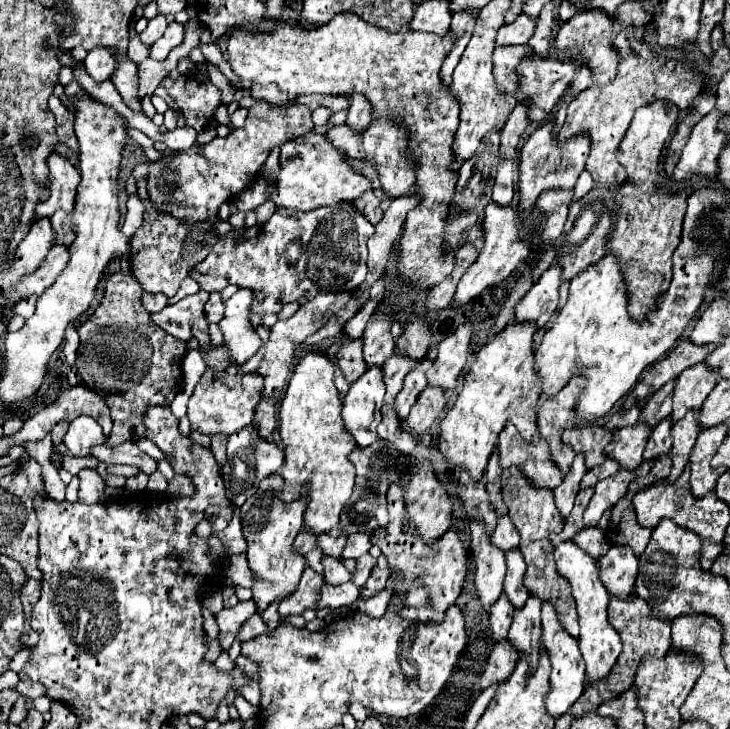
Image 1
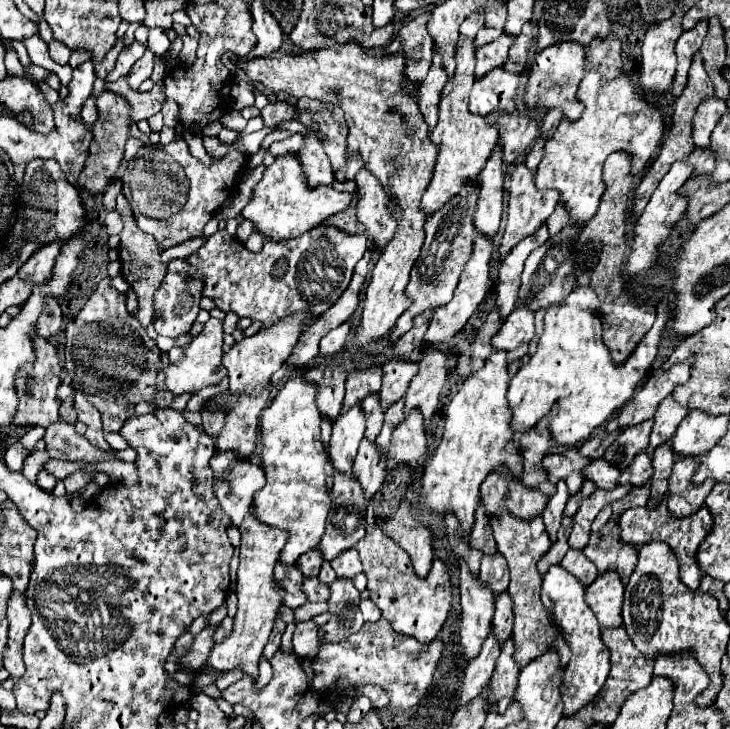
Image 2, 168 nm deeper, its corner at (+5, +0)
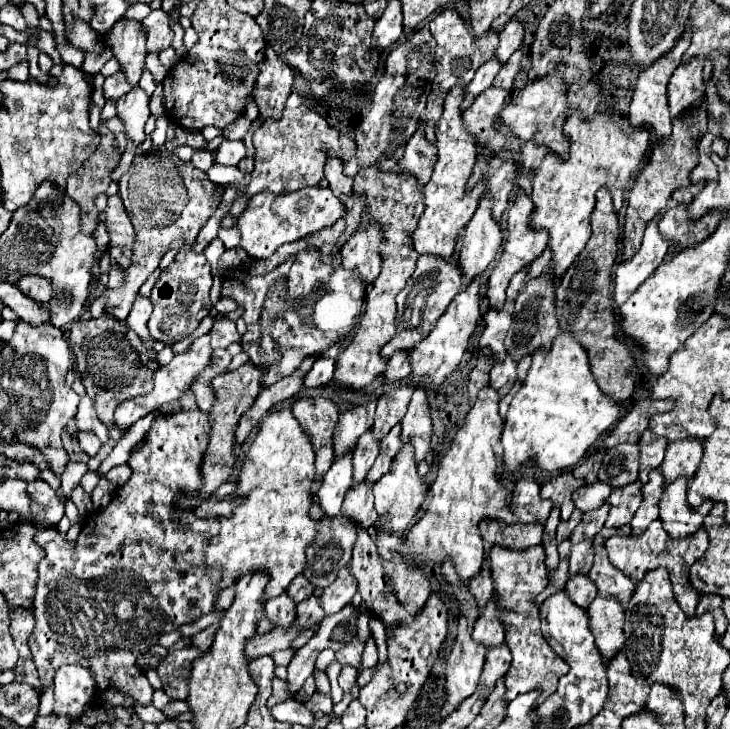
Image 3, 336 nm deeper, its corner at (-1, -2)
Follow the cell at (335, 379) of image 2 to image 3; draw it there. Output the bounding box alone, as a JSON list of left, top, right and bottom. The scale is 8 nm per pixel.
[294,397,338,475]

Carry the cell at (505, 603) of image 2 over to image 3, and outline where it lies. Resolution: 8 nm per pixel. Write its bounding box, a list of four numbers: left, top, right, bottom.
[480,641,512,691]

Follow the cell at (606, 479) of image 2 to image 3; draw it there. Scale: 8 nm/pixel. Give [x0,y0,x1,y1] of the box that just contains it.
[572,481,612,511]

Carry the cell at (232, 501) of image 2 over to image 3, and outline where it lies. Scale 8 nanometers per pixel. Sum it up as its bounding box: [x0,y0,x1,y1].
[196,497,232,517]

